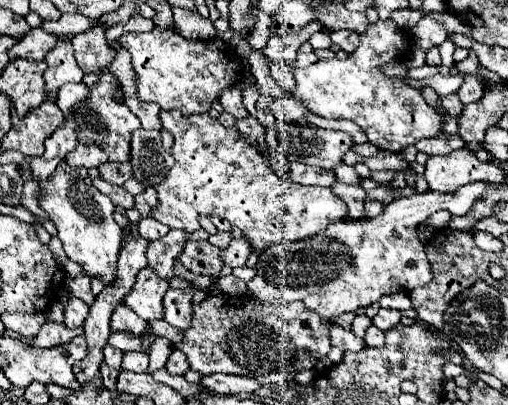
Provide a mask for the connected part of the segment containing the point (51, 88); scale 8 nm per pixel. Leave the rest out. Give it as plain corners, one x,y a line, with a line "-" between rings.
58,40
58,46
46,54
46,64
48,64
48,68
44,72
46,96
52,102
56,102
56,94
62,84
80,82
84,78
84,72
80,70
80,66
74,58
74,48
72,48
70,40
68,42

